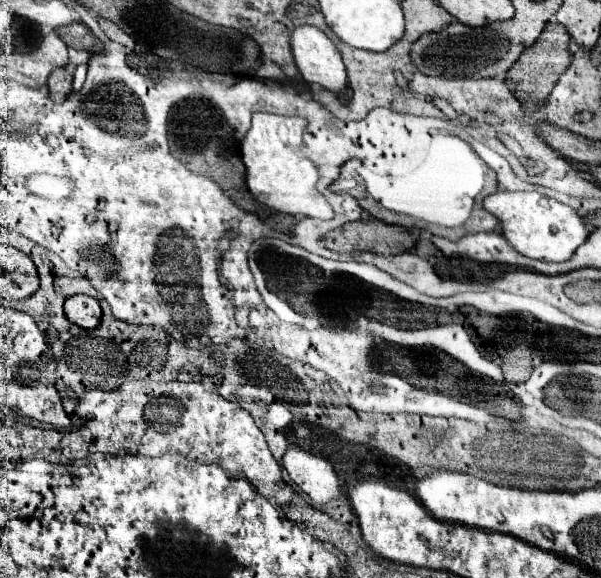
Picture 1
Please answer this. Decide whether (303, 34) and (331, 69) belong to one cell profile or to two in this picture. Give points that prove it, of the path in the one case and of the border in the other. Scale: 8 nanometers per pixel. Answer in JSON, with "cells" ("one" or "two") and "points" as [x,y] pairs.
{"cells":"one","points":[[309,55]]}

